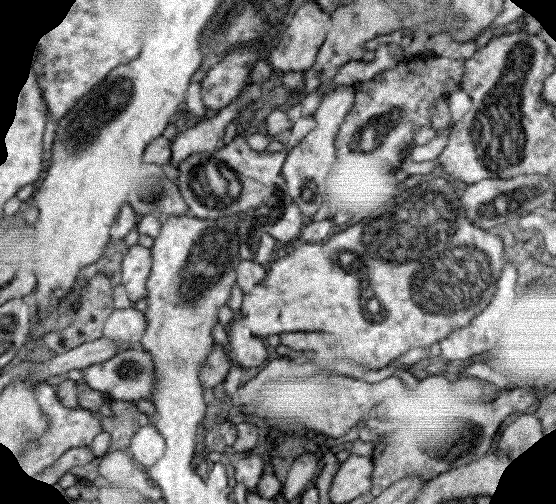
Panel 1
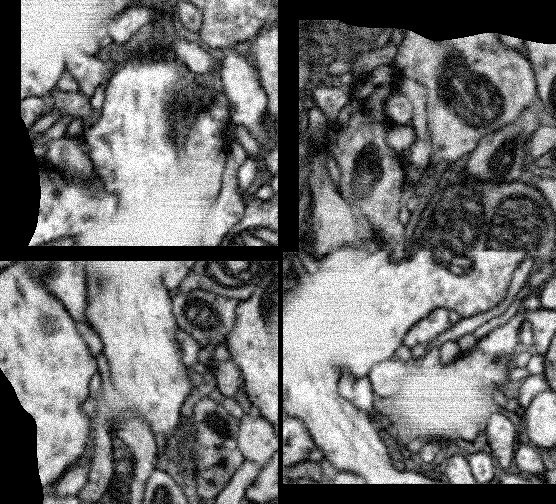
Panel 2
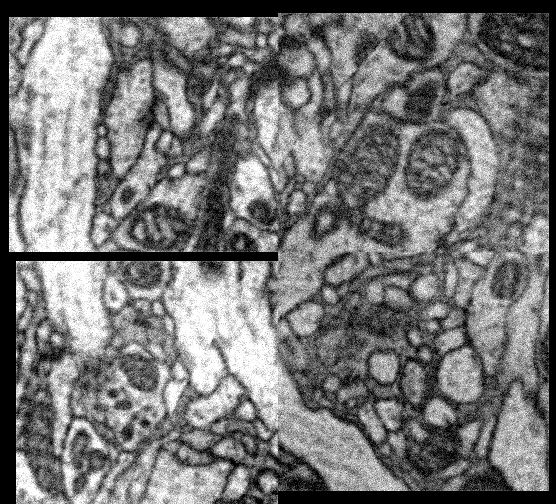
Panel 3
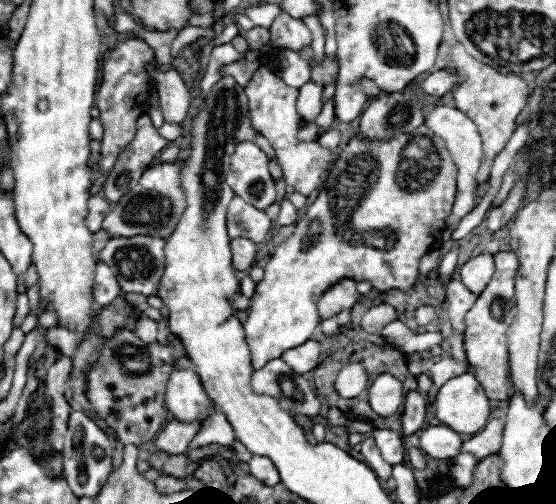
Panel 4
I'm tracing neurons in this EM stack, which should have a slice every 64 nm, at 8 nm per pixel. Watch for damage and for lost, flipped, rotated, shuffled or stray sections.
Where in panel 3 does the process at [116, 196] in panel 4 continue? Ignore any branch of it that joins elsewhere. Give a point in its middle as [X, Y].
[142, 178]

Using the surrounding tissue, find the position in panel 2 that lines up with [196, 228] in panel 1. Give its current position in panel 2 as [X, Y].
[251, 310]

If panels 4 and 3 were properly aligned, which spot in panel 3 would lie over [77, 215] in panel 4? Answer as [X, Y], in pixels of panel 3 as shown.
[80, 228]

